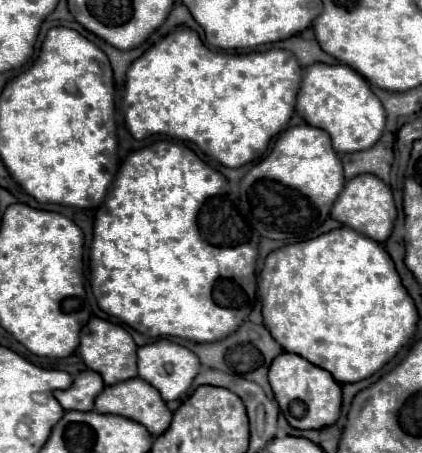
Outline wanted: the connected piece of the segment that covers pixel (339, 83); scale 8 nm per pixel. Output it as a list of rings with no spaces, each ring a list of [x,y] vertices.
[[[314,63],[304,69],[304,81],[298,91],[296,111],[302,119],[330,133],[336,153],[354,153],[370,149],[382,135],[386,113],[380,99],[372,93],[368,81],[348,65]]]

